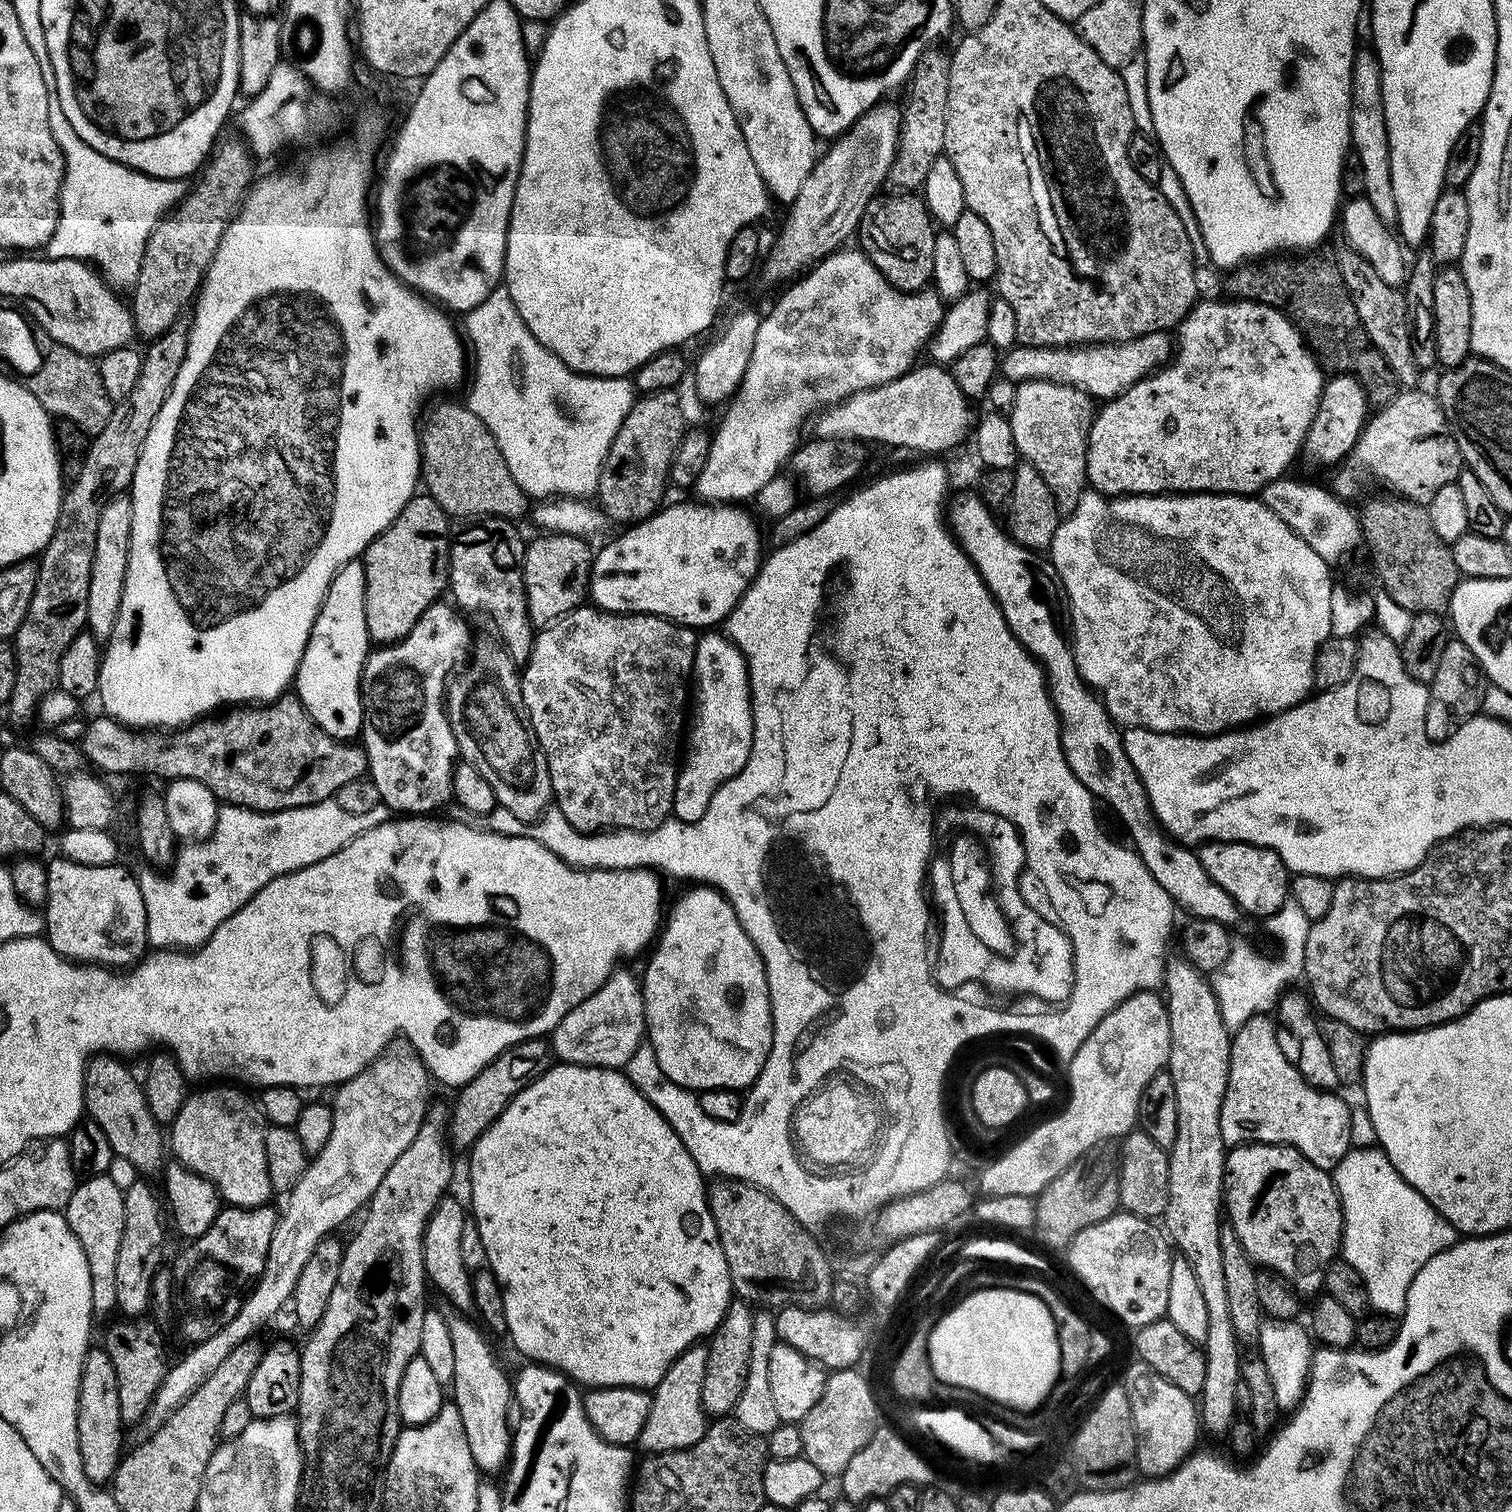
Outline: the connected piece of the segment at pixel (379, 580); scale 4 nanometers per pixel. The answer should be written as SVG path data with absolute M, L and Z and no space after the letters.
M417 494L402 506L398 518L385 532L378 533L364 551L364 609L369 637L377 645L387 646L403 640L418 618L445 595L449 587L450 518L427 494Z

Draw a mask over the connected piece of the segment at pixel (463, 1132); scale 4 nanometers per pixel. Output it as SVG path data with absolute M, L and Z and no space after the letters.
M537 1038L534 1040L523 1040L498 1054L470 1082L466 1082L455 1093L456 1101L451 1101L450 1115L446 1125L447 1135L450 1137L450 1144L453 1149L471 1149L484 1131L499 1118L502 1110L526 1087L532 1080L552 1067L554 1053L552 1045L547 1039Z

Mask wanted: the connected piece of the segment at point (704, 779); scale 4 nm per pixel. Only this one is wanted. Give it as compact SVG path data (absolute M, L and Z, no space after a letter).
M704 634L696 641L696 663L694 665L694 680L700 683L700 689L695 689L694 704L696 700L696 717L691 717L690 731L686 736L686 751L682 756L682 763L679 765L676 774L676 789L674 790L674 798L672 799L672 816L681 824L696 824L704 816L708 815L710 809L713 807L712 799L719 788L726 783L730 778L737 776L739 772L744 769L746 762L752 756L752 689L748 683L748 665L745 661L744 655L740 649L732 643L727 635L712 636L716 634Z

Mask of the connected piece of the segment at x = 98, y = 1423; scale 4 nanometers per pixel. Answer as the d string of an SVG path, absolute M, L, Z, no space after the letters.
M103 1346L89 1347L78 1390L78 1450L82 1450L82 1470L86 1478L93 1482L111 1481L122 1459L122 1436L125 1430L122 1418L122 1406L118 1406L118 1374L114 1374L114 1362L110 1362L110 1354Z

